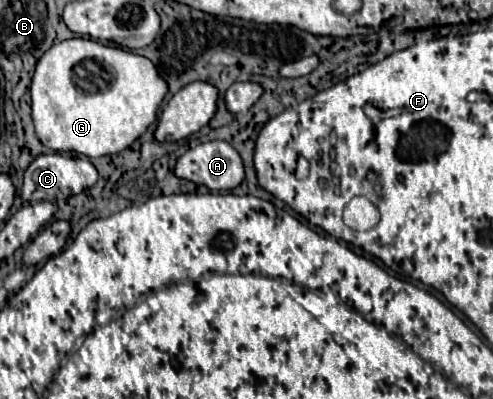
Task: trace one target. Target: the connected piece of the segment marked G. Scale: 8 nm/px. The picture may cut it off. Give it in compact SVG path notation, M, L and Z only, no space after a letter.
M73 38L55 44L45 52L35 68L31 82L33 122L43 146L55 152L77 152L85 156L107 156L131 146L157 118L157 108L167 94L167 82L159 76L151 60L131 54L117 46L105 46L87 38Z

